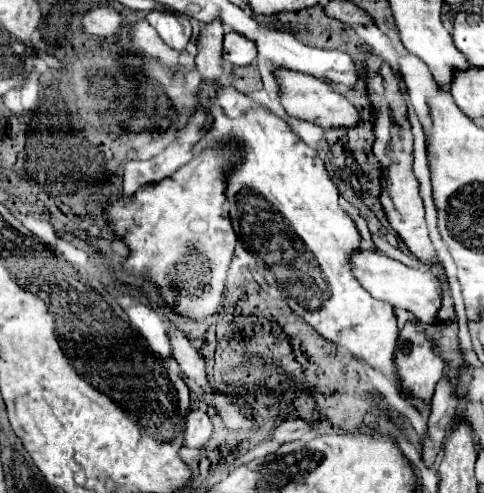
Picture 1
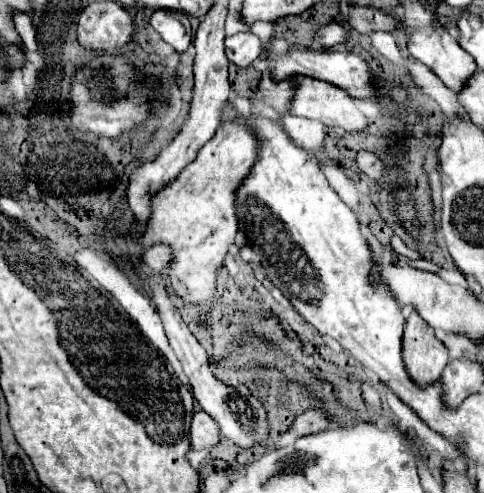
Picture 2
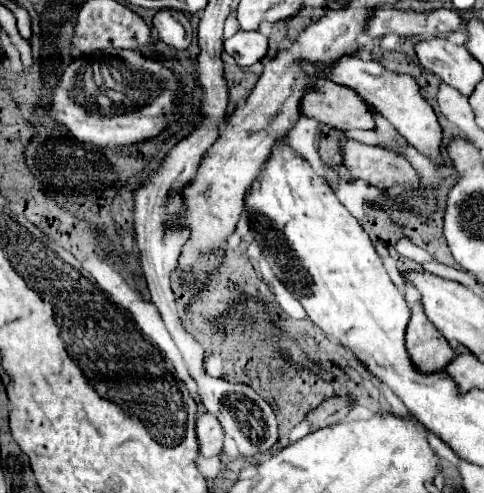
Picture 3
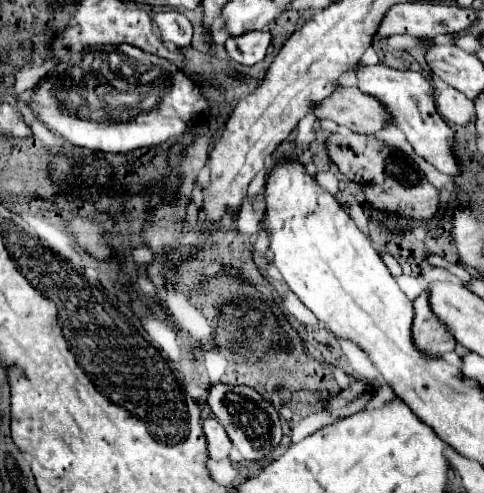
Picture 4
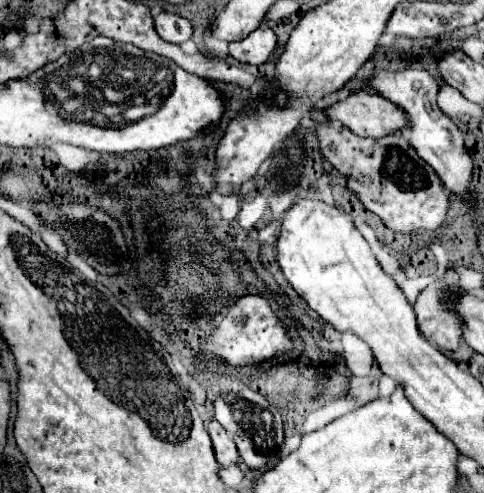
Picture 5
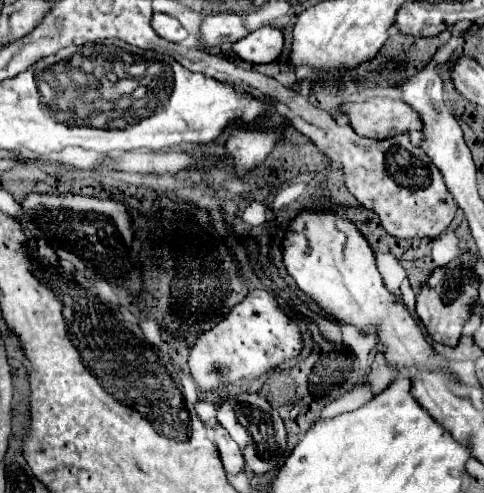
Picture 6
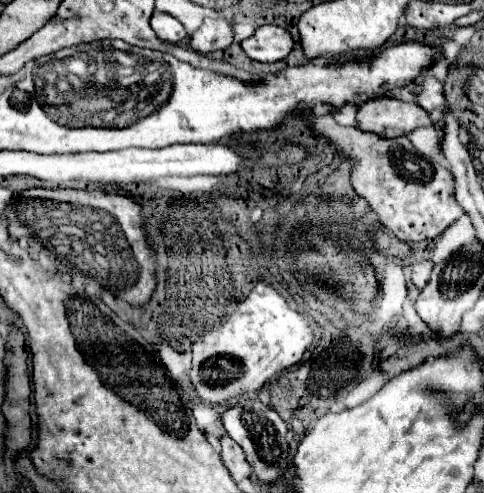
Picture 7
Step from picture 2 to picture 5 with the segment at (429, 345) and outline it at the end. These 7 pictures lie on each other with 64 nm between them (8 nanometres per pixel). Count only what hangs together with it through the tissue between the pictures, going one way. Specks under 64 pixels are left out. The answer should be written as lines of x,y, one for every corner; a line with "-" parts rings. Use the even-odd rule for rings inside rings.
450,272
446,280
430,284
420,292
414,304
418,318
418,330
430,344
442,350
456,350
460,344
460,320
442,304
444,292
460,290
456,284
456,274

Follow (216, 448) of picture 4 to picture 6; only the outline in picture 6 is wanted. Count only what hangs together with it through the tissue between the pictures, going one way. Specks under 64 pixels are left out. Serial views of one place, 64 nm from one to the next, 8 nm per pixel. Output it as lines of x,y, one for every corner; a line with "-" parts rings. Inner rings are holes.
222,426
214,428
214,442
216,442
216,448
220,452
220,460
222,460
226,472
236,474
236,472
246,468
246,462
244,462
240,446
230,438
230,434

